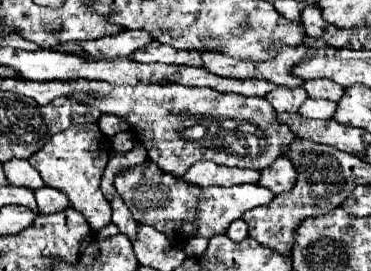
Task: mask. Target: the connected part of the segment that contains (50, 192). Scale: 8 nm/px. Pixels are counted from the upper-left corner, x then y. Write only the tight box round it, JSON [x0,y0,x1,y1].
[33,187,69,213]

